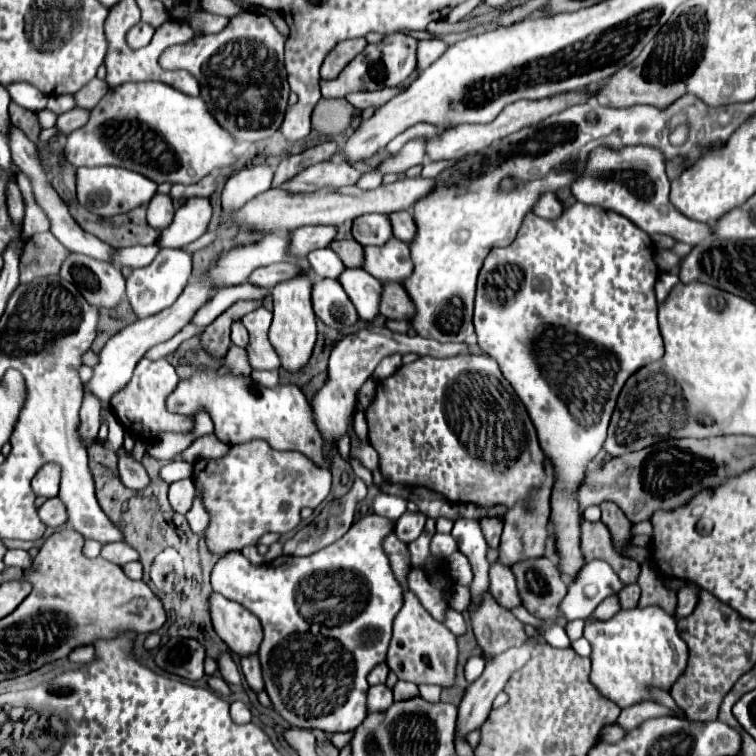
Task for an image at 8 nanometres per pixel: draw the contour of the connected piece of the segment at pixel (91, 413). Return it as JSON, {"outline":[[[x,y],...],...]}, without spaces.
{"outline":[[[85,392],[81,406],[81,428],[79,428],[85,442],[93,442],[97,438],[101,426],[101,408],[103,408],[101,400],[95,394]]]}

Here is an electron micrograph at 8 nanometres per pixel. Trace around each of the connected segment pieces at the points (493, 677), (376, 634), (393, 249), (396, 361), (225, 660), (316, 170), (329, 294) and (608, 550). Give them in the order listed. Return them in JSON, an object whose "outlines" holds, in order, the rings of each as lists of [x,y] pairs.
{"outlines":[[[[529,638],[529,642],[525,642],[525,646],[521,648],[511,648],[499,656],[493,656],[491,660],[487,660],[487,666],[485,666],[485,672],[481,674],[481,678],[477,678],[473,684],[469,684],[469,688],[465,690],[465,696],[463,700],[459,702],[459,712],[457,712],[457,726],[455,726],[455,732],[467,740],[467,734],[477,730],[489,716],[489,710],[491,710],[491,704],[495,700],[495,696],[505,688],[505,680],[509,680],[509,676],[513,674],[513,670],[519,670],[521,666],[525,666],[525,662],[529,660],[531,656],[531,650],[535,646],[535,640]]],[[[369,514],[357,520],[349,532],[333,546],[305,558],[279,556],[261,566],[253,566],[241,552],[227,554],[213,568],[213,590],[225,594],[253,612],[263,626],[265,638],[259,648],[259,660],[265,678],[265,690],[275,710],[297,728],[319,728],[323,732],[351,732],[367,716],[367,674],[375,664],[385,662],[391,640],[391,626],[403,606],[403,588],[397,582],[389,558],[383,552],[383,540],[393,532],[395,522]]],[[[391,238],[383,246],[363,246],[363,270],[379,282],[403,282],[413,272],[409,244]]],[[[401,354],[385,356],[385,358],[379,362],[377,370],[375,370],[375,378],[377,378],[377,380],[383,380],[383,378],[387,378],[389,374],[393,374],[399,366],[401,366]]],[[[221,652],[217,662],[219,662],[219,670],[221,670],[221,676],[223,676],[225,682],[229,682],[229,684],[239,684],[239,682],[241,682],[239,668],[237,668],[237,664],[233,662],[233,658],[231,658],[229,652]]],[[[323,162],[309,166],[307,170],[301,170],[295,178],[279,186],[287,192],[315,192],[325,186],[349,186],[355,184],[361,172],[357,172],[353,166],[343,162]]],[[[317,280],[311,290],[311,302],[315,316],[329,328],[345,330],[357,322],[355,306],[351,306],[349,296],[337,280]]],[[[581,522],[581,550],[587,562],[607,560],[613,556],[613,546],[609,540],[609,530],[603,522]]]]}

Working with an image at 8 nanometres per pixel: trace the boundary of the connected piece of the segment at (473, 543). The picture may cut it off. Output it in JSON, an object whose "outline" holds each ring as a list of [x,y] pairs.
{"outline":[[[459,518],[453,526],[453,538],[459,542],[459,550],[469,558],[473,566],[473,584],[471,584],[471,606],[477,608],[489,592],[489,562],[485,558],[487,554],[487,542],[481,534],[479,520],[467,520]]]}

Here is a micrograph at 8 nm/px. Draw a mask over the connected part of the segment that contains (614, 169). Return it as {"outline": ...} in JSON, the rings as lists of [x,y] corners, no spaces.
{"outline":[[[599,146],[593,150],[585,162],[585,172],[573,182],[573,194],[583,204],[597,204],[605,210],[623,214],[647,234],[669,234],[677,242],[697,242],[711,238],[711,226],[685,218],[669,202],[669,178],[665,174],[665,156],[653,146],[627,146],[621,150],[611,150]]]}

